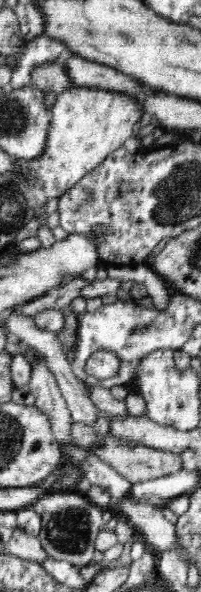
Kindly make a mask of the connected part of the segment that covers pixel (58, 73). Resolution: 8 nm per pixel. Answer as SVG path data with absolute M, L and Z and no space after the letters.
M47 62L40 66L35 66L31 71L30 84L37 87L45 95L53 92L55 96L63 94L66 90L75 87L72 78L69 76L64 63Z

